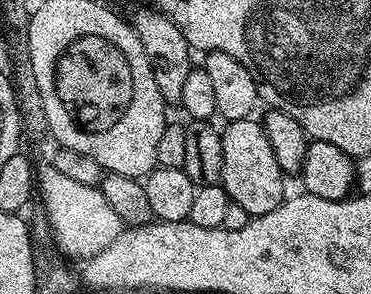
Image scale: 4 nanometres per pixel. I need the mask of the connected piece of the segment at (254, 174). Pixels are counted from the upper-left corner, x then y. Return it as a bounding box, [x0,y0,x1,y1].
[220,117,286,217]

